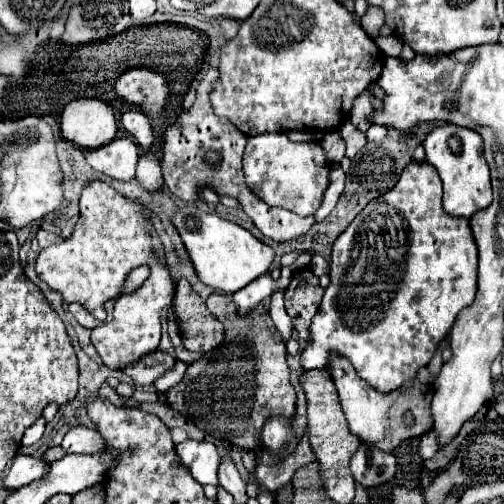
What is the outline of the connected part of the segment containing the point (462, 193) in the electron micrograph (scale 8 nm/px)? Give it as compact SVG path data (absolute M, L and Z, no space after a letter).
M456 124L434 128L424 140L424 150L426 162L430 162L438 170L444 182L444 210L448 214L470 218L474 212L490 206L490 170L484 160L484 142L476 132Z

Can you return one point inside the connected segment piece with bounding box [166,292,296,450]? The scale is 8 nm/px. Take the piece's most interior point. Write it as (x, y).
(229, 392)

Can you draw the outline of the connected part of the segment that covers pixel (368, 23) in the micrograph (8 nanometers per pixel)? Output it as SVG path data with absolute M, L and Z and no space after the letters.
M368 6L366 14L360 18L360 24L366 30L366 34L376 40L380 36L380 28L384 26L384 12L382 12L382 8Z

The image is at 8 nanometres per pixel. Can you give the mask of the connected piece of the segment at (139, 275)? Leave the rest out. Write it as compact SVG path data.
M142 266L142 268L136 268L130 276L128 276L128 280L126 280L126 288L128 290L132 290L132 288L138 288L144 280L148 278L148 266Z

